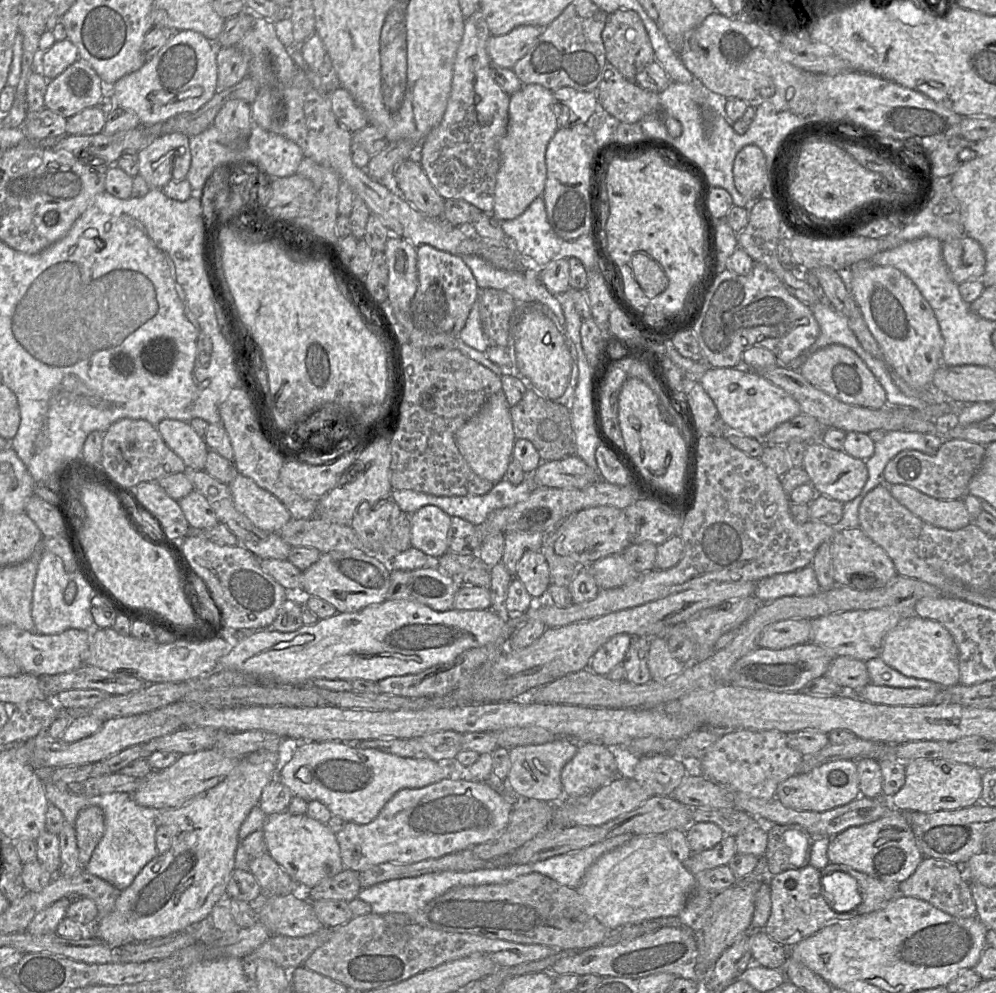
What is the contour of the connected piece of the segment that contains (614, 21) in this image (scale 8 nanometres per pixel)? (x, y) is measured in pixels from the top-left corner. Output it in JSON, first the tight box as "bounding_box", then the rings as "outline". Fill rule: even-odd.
{"bounding_box":[601,10,655,82],"outline":[[[617,10],[608,14],[601,38],[607,62],[630,82],[635,82],[637,74],[655,60],[646,29],[638,14],[632,10]]]}

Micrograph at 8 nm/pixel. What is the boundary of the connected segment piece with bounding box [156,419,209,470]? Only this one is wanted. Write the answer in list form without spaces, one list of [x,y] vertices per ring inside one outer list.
[[[164,419],[156,428],[164,442],[194,470],[204,470],[208,446],[204,438],[196,433],[189,422]]]

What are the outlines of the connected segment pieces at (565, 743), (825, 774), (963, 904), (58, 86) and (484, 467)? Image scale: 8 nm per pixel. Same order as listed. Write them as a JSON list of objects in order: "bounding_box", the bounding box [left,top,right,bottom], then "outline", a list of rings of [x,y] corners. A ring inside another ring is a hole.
[{"bounding_box":[506,738,578,803],"outline":[[[556,738],[545,744],[510,748],[510,770],[506,778],[508,791],[514,791],[516,796],[522,799],[558,803],[564,798],[561,771],[575,756],[577,750],[578,742],[569,738]]]},{"bounding_box":[775,760,861,812],"outline":[[[839,760],[820,765],[808,773],[796,774],[780,783],[775,797],[786,807],[798,811],[825,812],[861,797],[855,760]]]},{"bounding_box":[898,857,976,917],"outline":[[[923,857],[916,871],[898,886],[899,894],[924,900],[954,917],[976,917],[976,905],[970,890],[970,883],[963,874],[963,865],[943,859]]]},{"bounding_box":[44,59,106,119],"outline":[[[78,59],[59,76],[48,80],[44,106],[68,119],[96,106],[106,92],[106,86],[97,72]]]},{"bounding_box":[455,390,515,483],"outline":[[[502,390],[492,395],[479,412],[455,434],[456,445],[470,468],[478,476],[492,483],[504,479],[512,459],[515,440],[510,407]]]}]

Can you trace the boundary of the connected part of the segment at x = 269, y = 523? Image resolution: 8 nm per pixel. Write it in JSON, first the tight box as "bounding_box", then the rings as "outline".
{"bounding_box":[228,474,291,533],"outline":[[[238,474],[228,486],[236,509],[257,528],[278,533],[290,521],[291,515],[281,501],[252,479]]]}

